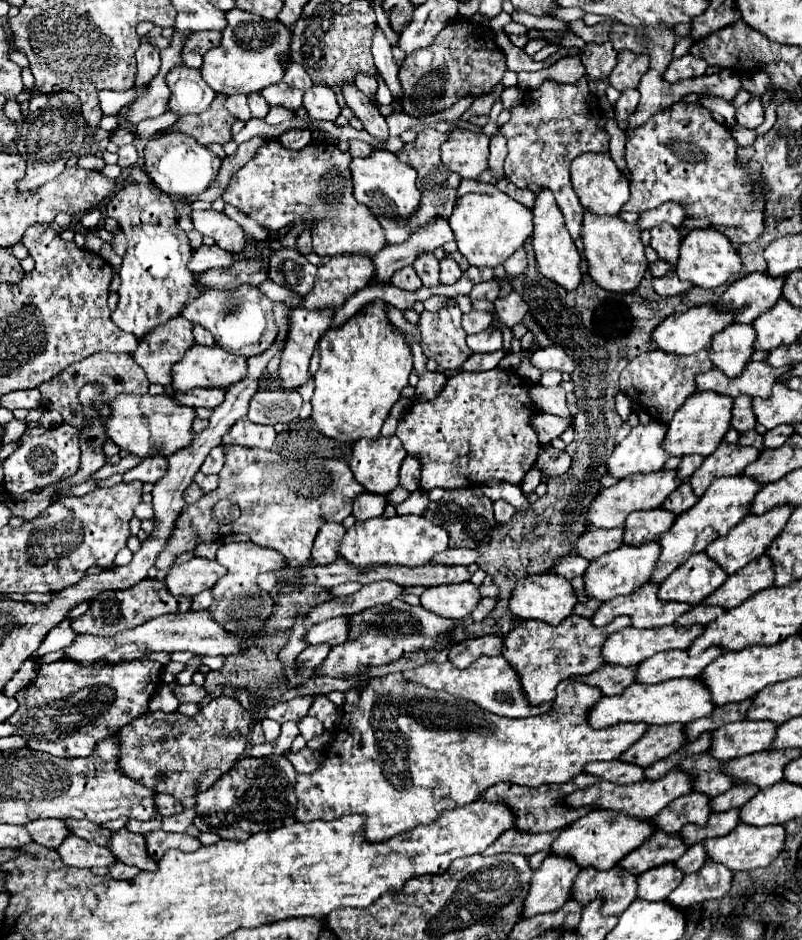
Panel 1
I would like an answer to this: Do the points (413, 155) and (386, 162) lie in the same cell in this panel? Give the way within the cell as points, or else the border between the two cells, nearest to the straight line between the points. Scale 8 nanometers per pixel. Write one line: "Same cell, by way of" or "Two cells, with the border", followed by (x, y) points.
Two cells, with the border (397, 154), (397, 157), (403, 163), (407, 163), (417, 172), (416, 186), (418, 186), (421, 192), (419, 206), (411, 213), (407, 221), (410, 235)

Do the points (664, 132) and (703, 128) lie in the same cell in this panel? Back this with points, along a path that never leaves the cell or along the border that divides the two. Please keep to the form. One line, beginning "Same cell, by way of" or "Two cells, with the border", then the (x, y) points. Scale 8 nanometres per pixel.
Same cell, by way of (685, 138)

